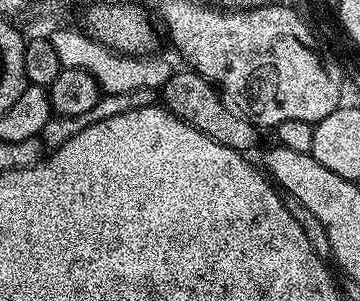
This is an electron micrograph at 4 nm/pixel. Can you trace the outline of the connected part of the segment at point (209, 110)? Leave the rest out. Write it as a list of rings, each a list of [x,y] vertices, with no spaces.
[[[175,70],[166,86],[161,88],[160,95],[166,98],[164,100],[166,110],[171,111],[177,119],[183,119],[188,125],[192,125],[192,129],[212,137],[212,141],[216,141],[233,151],[250,153],[250,150],[258,143],[259,128],[235,111],[213,83],[200,77],[194,71],[181,70]]]

